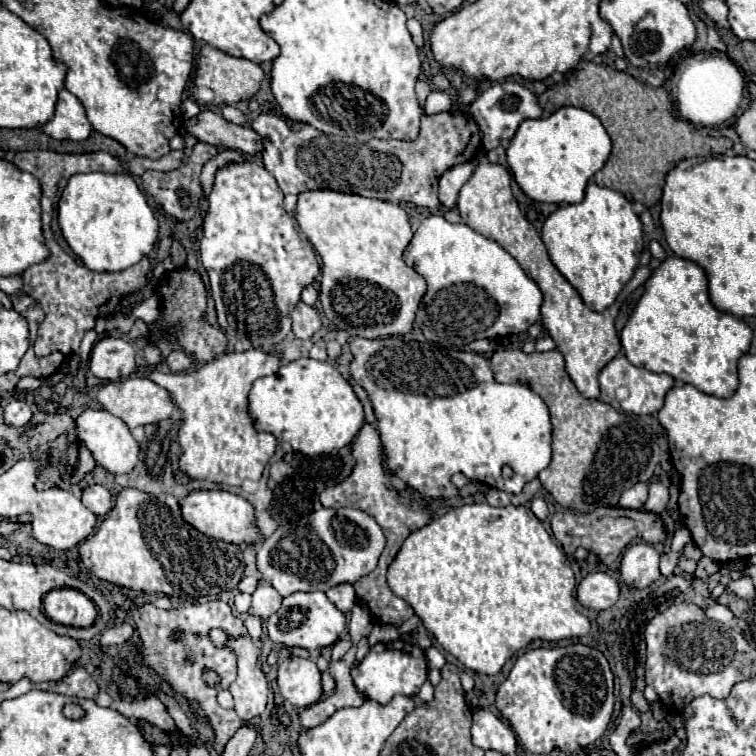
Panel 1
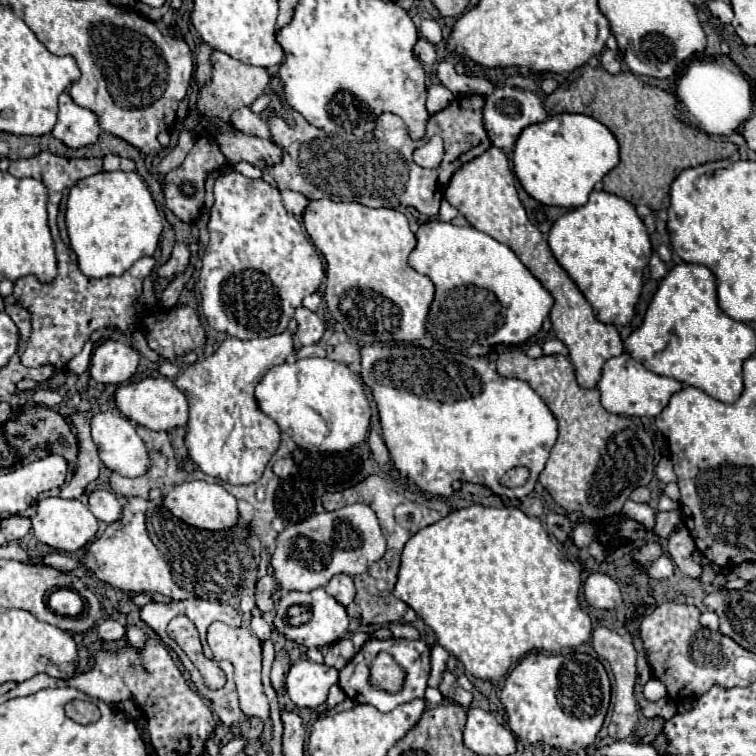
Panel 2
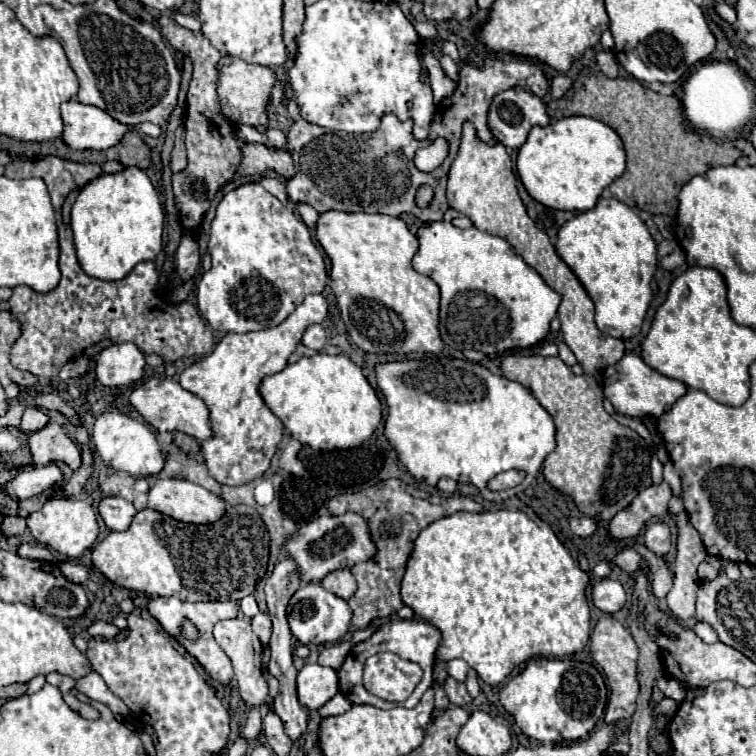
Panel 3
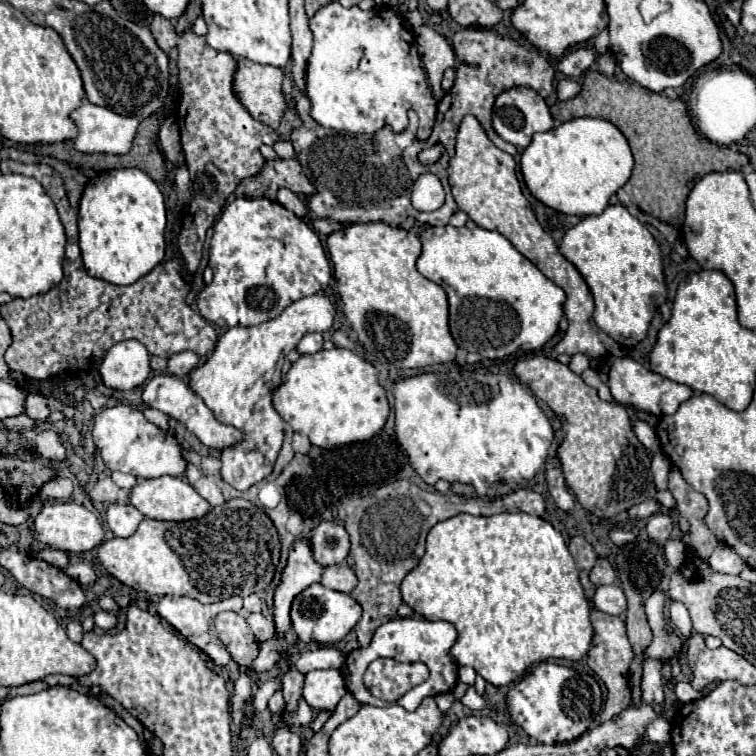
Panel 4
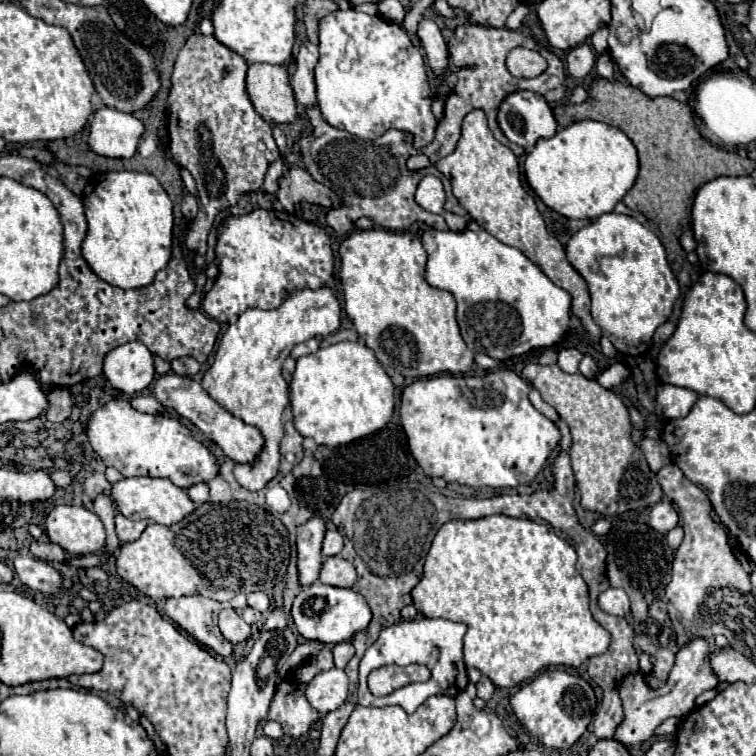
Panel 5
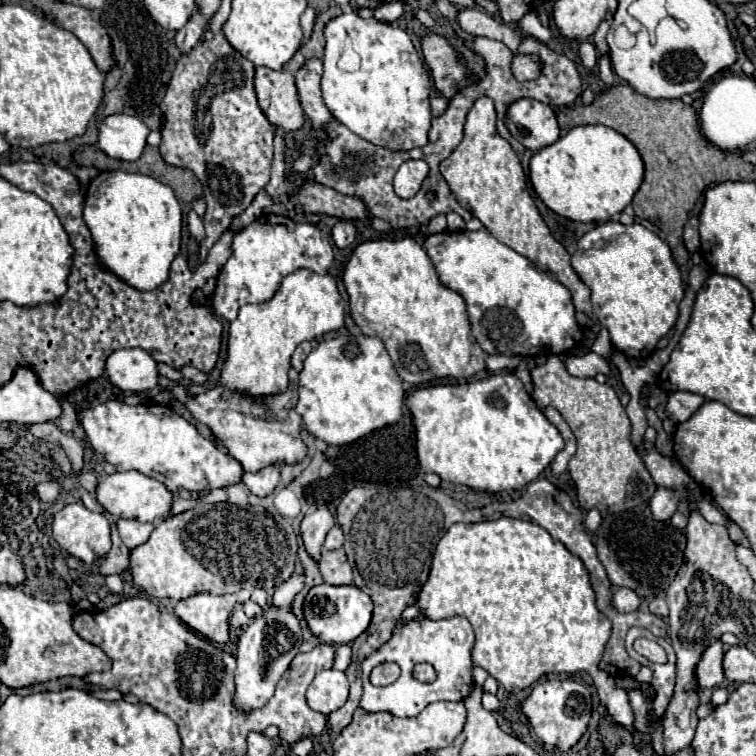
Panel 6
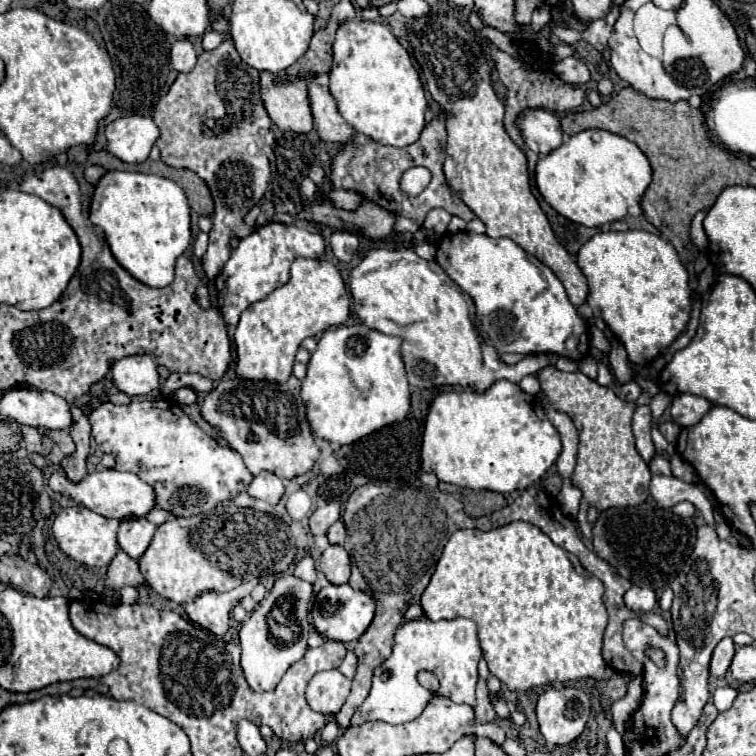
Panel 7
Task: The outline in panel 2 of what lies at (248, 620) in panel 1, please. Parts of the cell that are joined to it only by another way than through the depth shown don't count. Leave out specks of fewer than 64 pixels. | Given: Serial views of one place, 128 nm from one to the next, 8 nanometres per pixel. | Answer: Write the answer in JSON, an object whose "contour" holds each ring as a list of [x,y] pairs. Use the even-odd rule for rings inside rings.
{"contour":[[[254,612],[250,628],[252,628],[252,632],[254,632],[262,642],[264,642],[264,640],[268,640],[268,638],[270,638],[270,634],[272,634],[272,626],[262,618],[262,614],[260,614],[260,612]]]}

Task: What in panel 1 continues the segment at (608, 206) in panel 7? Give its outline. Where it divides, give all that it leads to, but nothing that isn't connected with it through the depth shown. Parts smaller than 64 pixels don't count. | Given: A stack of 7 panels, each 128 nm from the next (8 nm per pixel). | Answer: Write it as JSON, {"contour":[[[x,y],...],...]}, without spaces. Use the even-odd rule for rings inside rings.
{"contour":[[[574,106],[560,108],[548,118],[524,120],[506,150],[508,166],[524,194],[552,204],[580,204],[588,180],[606,164],[610,152],[612,140],[602,122]]]}

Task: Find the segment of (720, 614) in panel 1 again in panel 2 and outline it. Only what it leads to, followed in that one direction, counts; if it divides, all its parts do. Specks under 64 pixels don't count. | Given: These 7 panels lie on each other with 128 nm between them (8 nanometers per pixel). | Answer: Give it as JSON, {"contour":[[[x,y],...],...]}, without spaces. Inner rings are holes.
{"contour":[[[707,610],[702,613],[699,619],[700,624],[710,631],[719,630],[719,618],[716,613]]]}

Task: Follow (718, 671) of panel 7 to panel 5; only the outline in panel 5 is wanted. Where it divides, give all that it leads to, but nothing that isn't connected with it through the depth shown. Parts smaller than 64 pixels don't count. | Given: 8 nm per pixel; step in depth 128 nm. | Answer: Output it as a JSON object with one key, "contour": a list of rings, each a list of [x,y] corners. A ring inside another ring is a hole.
{"contour":[[[692,640],[692,644],[678,650],[674,668],[668,676],[668,682],[662,688],[658,688],[658,690],[648,688],[644,684],[640,672],[626,676],[624,684],[620,682],[618,690],[620,690],[620,698],[624,698],[624,720],[622,720],[620,728],[616,730],[614,738],[628,746],[642,744],[644,740],[648,740],[654,734],[656,726],[660,726],[666,718],[670,718],[670,716],[682,718],[682,716],[690,714],[694,710],[696,698],[702,692],[716,688],[718,682],[720,680],[716,678],[712,666],[710,666],[710,644],[706,640]]]}

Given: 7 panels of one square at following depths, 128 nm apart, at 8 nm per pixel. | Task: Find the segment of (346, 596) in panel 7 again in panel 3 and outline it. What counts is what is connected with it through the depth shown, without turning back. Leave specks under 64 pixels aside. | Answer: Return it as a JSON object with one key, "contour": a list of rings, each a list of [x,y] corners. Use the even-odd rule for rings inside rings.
{"contour":[[[304,582],[296,594],[290,598],[290,604],[288,604],[288,624],[290,624],[290,630],[292,634],[302,642],[302,644],[334,644],[338,642],[350,628],[350,620],[352,620],[352,608],[350,604],[324,590],[320,584],[314,584],[314,582]]]}

